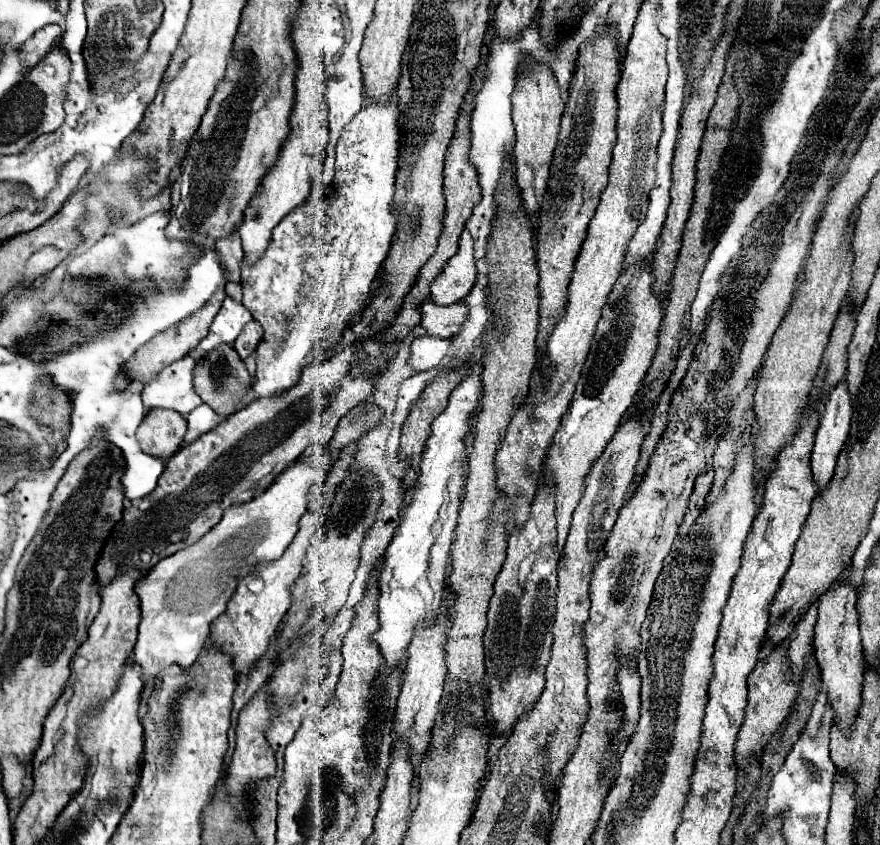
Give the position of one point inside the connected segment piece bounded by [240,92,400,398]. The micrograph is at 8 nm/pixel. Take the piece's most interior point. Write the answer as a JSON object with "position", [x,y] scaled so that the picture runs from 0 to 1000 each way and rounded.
{"position":[367,304]}

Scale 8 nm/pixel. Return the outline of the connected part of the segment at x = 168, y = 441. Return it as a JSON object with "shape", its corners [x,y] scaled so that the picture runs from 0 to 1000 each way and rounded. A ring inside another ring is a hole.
{"shape":[[[177,483],[177,488],[168,488],[155,511],[159,530],[173,540],[195,540],[202,533],[209,514],[211,514],[211,497],[202,488],[191,488],[184,483]]]}

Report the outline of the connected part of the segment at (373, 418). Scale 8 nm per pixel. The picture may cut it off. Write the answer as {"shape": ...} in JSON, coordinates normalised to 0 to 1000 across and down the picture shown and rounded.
{"shape":[[[423,473],[407,478],[382,504],[382,511],[375,521],[375,535],[380,535],[382,540],[398,523],[407,523],[414,514],[430,507],[432,497],[434,497],[434,485]]]}

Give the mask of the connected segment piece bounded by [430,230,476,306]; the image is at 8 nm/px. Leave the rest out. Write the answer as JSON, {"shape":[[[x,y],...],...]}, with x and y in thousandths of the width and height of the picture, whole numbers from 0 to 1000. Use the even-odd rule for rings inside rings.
{"shape":[[[532,272],[523,279],[523,293],[514,308],[505,315],[505,322],[489,336],[489,353],[495,360],[518,360],[523,357],[541,334],[539,312],[539,286]]]}

